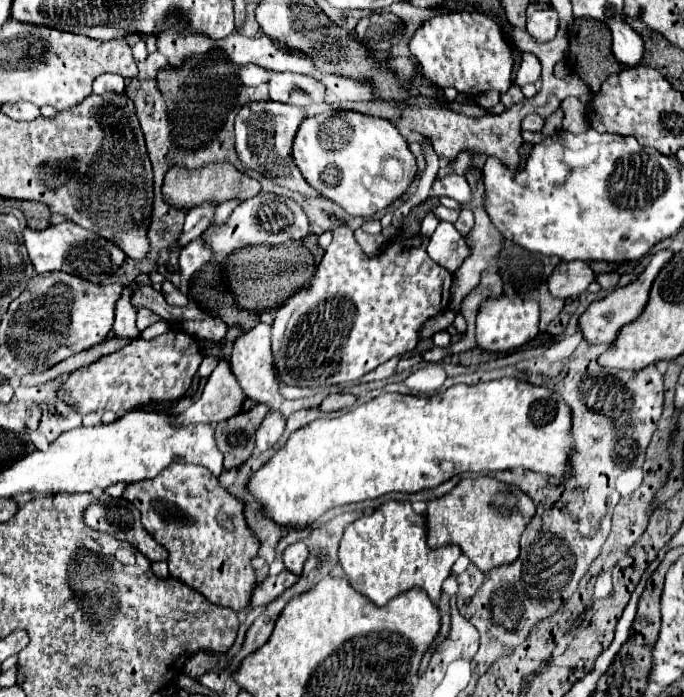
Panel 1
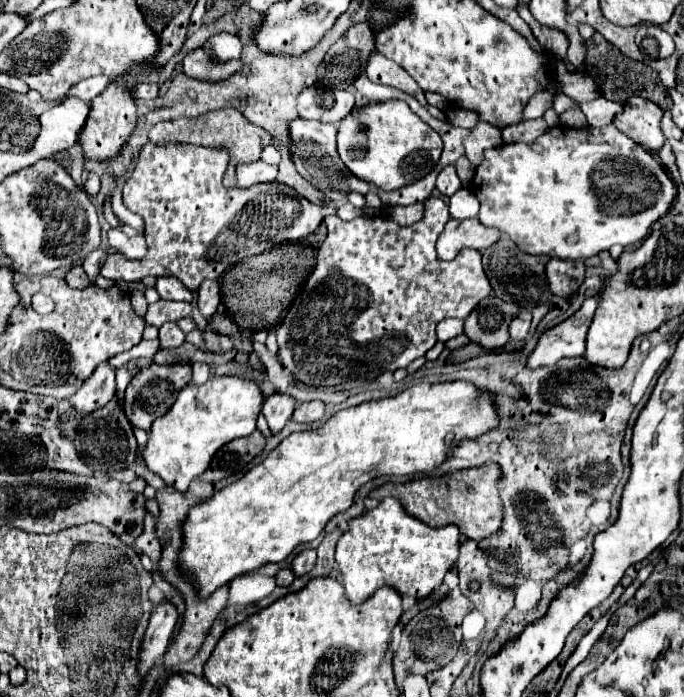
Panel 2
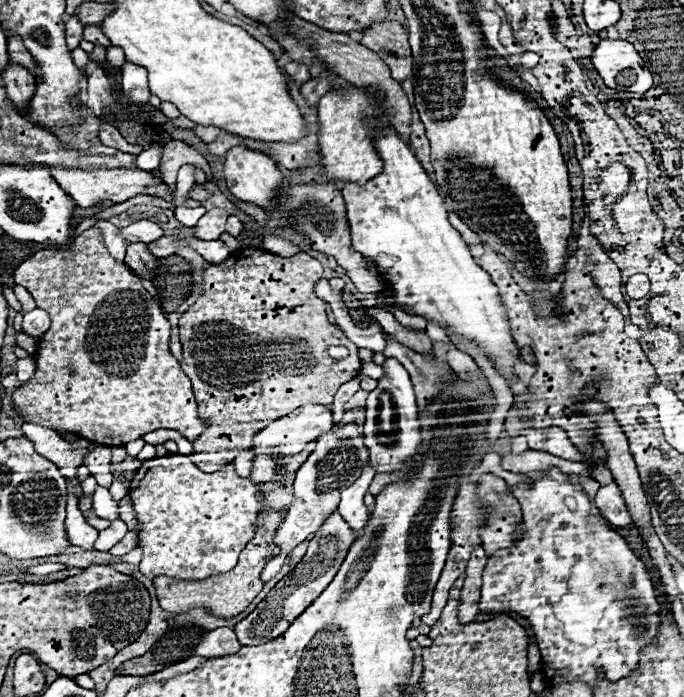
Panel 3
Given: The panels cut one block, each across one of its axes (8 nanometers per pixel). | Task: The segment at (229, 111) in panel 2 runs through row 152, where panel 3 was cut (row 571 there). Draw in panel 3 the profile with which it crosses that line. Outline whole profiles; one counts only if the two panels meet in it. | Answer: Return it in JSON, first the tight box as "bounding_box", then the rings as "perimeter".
{"bounding_box":[156,512,282,618],"perimeter":[[[278,512],[264,514],[264,522],[258,528],[254,540],[240,552],[240,560],[238,560],[236,568],[232,568],[230,572],[216,574],[216,576],[210,576],[210,578],[200,580],[200,582],[184,582],[184,580],[170,578],[166,584],[166,582],[156,580],[156,586],[158,586],[156,594],[158,594],[160,606],[168,612],[188,612],[192,608],[204,608],[212,616],[222,616],[222,618],[232,618],[232,616],[240,614],[262,590],[260,572],[262,572],[264,564],[270,558],[274,558],[274,554],[276,554],[276,548],[272,546],[272,540],[274,540],[272,536],[280,528],[280,524],[282,524],[282,518]]]}

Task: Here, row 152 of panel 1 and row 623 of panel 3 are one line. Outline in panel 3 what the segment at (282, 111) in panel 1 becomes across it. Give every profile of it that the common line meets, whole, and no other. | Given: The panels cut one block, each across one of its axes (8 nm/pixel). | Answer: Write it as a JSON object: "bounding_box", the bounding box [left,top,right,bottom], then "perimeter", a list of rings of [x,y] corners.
{"bounding_box":[234,512,356,644],"perimeter":[[[332,512],[326,522],[320,526],[316,536],[310,540],[308,552],[302,558],[302,562],[286,574],[274,588],[272,592],[258,604],[258,608],[248,614],[244,620],[240,620],[234,628],[240,644],[264,644],[266,640],[274,640],[286,632],[286,628],[324,592],[324,588],[334,580],[338,574],[338,568],[342,566],[350,546],[356,540],[356,532],[342,520],[338,512]]]}

